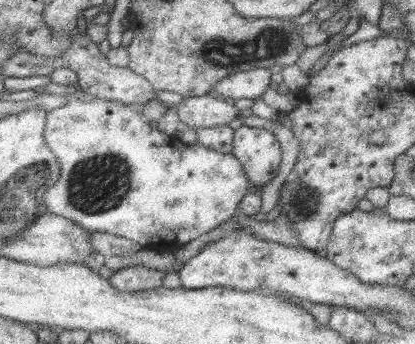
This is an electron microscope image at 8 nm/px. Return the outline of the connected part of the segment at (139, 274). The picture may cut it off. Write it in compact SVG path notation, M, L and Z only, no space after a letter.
M143 266L126 267L113 273L109 281L121 291L135 293L162 287L162 280L168 274L172 274L172 272L170 270L154 270Z

